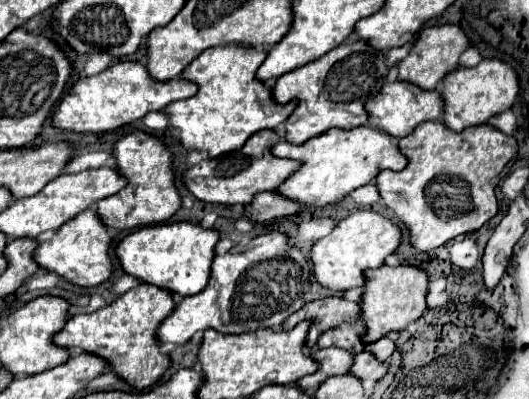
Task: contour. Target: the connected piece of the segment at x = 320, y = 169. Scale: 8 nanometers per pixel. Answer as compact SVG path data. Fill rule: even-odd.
M363 125L351 131L329 129L329 133L321 133L321 137L313 137L301 145L279 141L273 147L273 155L303 161L303 167L279 187L279 193L313 209L339 201L353 189L373 181L383 169L401 171L407 165L407 157L397 149L397 139L381 133L381 129L371 129L371 125Z

